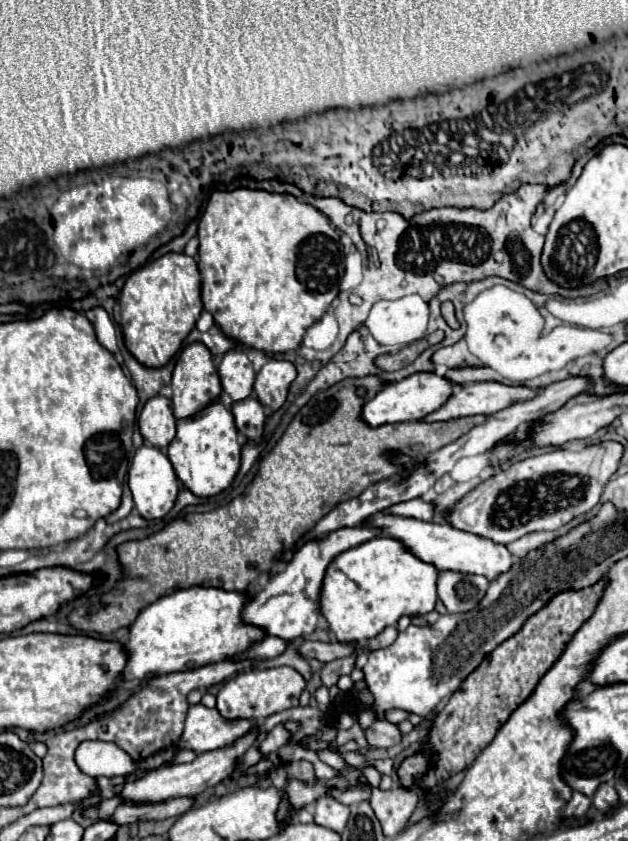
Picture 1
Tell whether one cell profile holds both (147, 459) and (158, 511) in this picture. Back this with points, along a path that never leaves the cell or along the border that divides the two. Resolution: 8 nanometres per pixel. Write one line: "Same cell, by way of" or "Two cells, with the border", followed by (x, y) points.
Same cell, by way of (155, 481), (157, 500), (155, 510)

